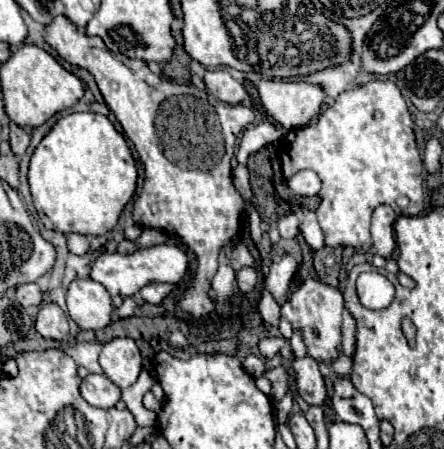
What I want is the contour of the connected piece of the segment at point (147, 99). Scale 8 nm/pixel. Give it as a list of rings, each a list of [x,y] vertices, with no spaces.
[[[64,16],[48,24],[46,34],[48,34],[46,42],[60,54],[60,58],[70,62],[72,66],[88,70],[94,76],[108,108],[122,124],[126,138],[134,144],[140,156],[140,162],[144,164],[144,186],[140,196],[134,202],[134,224],[142,228],[162,230],[168,236],[176,234],[178,242],[188,246],[196,254],[196,270],[190,276],[190,284],[182,290],[182,296],[176,300],[176,306],[194,318],[202,318],[214,312],[216,304],[210,296],[210,280],[216,274],[218,252],[222,246],[226,246],[238,236],[240,214],[244,210],[244,202],[232,184],[230,160],[234,156],[236,134],[240,134],[240,130],[246,124],[254,122],[252,110],[246,106],[230,106],[230,104],[218,102],[214,100],[212,94],[202,92],[192,84],[180,86],[180,84],[168,82],[152,74],[146,62],[132,60],[120,52],[108,50],[98,36],[80,34],[72,24],[68,24],[68,20],[64,20]]]

